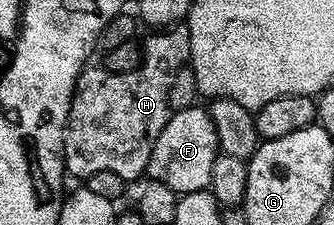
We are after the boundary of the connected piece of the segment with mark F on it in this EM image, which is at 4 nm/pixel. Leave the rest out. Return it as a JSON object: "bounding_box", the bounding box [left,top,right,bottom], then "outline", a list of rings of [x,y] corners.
{"bounding_box":[146,105,221,195],"outline":[[[196,105],[188,106],[171,117],[166,127],[162,129],[162,134],[155,141],[154,149],[150,155],[150,163],[147,165],[146,175],[151,180],[166,183],[178,195],[208,189],[214,163],[221,154],[218,131],[214,131],[214,119],[208,114],[207,108],[198,109],[197,107]]]}

